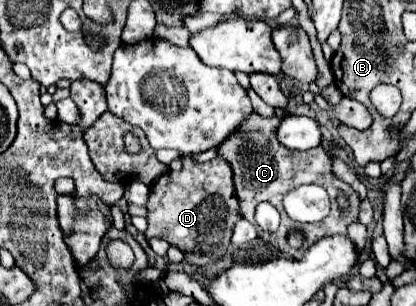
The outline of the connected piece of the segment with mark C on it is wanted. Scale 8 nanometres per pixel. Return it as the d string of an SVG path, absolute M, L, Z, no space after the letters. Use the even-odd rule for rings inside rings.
M285 110L283 116L273 114L269 118L259 116L257 112L251 112L251 116L247 116L247 120L243 120L243 128L239 128L239 132L233 132L233 136L227 136L225 144L217 148L217 156L227 160L231 164L233 176L235 176L235 196L239 198L239 214L243 218L247 218L251 224L255 224L255 208L259 202L269 202L273 204L279 212L281 212L281 224L277 228L277 232L263 232L259 228L259 236L273 244L275 248L279 248L283 254L291 256L291 258L301 258L305 254L305 250L315 244L319 238L323 236L331 236L331 234L345 234L347 226L351 222L357 222L357 214L359 214L359 198L357 194L351 190L349 184L345 184L343 180L339 180L331 166L333 166L333 158L325 152L325 148L313 148L313 150L289 150L283 144L279 144L277 140L277 128L283 122L283 118L287 118L289 112ZM301 184L319 184L327 190L329 198L331 198L331 212L323 222L315 222L315 224L303 224L303 226L295 226L295 222L291 222L283 208L281 208L281 196L285 196L289 190L293 190L295 186ZM343 192L349 200L349 208L341 210L337 204L337 194ZM289 230L299 230L303 232L303 246L291 248L287 242L287 234Z

